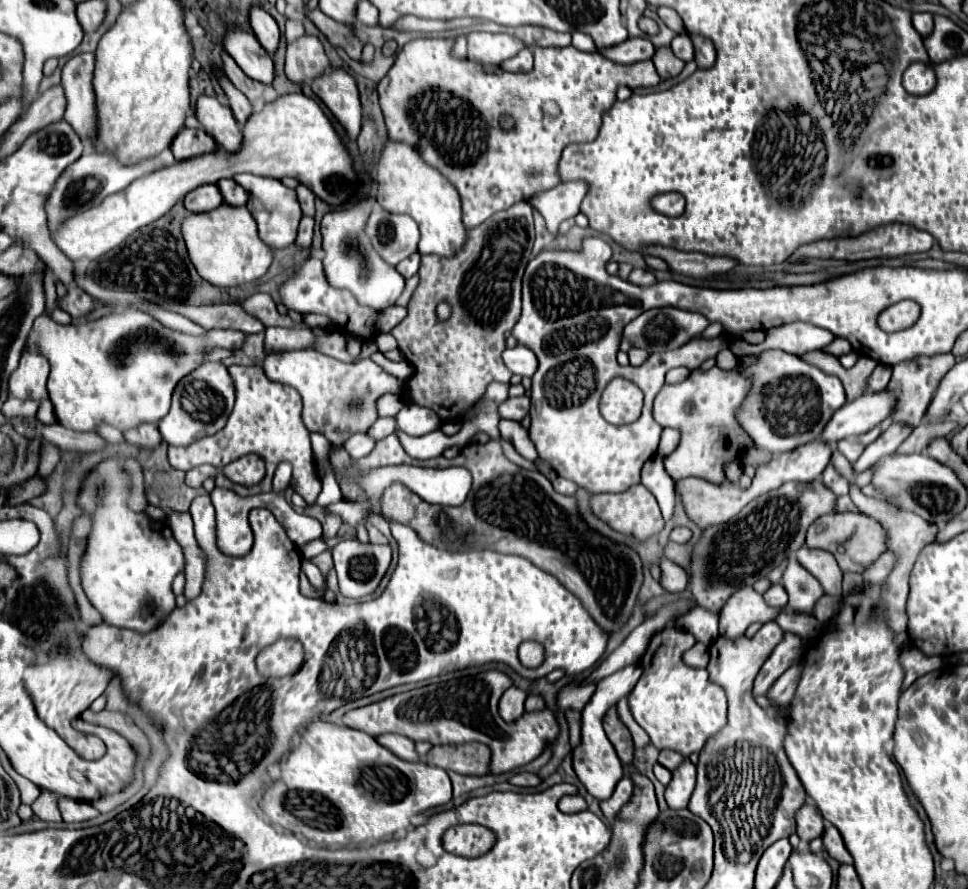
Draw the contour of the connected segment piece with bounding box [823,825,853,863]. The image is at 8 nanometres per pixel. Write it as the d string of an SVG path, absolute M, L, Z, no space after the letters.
M827 825L823 831L823 845L827 849L827 853L837 859L839 863L853 863L853 857L849 855L849 851L845 849L843 837L839 835L839 831L833 825Z

